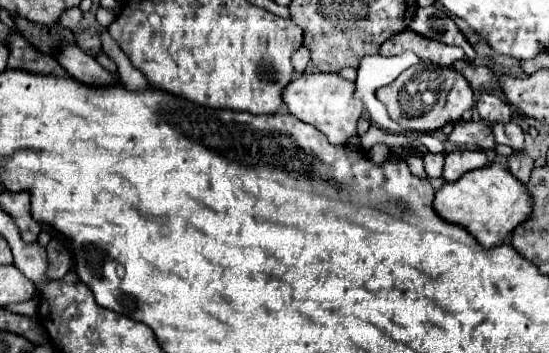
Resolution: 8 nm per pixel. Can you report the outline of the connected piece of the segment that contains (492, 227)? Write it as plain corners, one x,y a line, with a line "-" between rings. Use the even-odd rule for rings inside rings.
491,163
483,169
463,175
453,183
445,183
435,193
433,209
447,223
467,229
481,247
491,249
501,245
507,239
507,235
529,217
531,199
523,183
519,183
513,175
509,175
509,171
503,169
501,165

